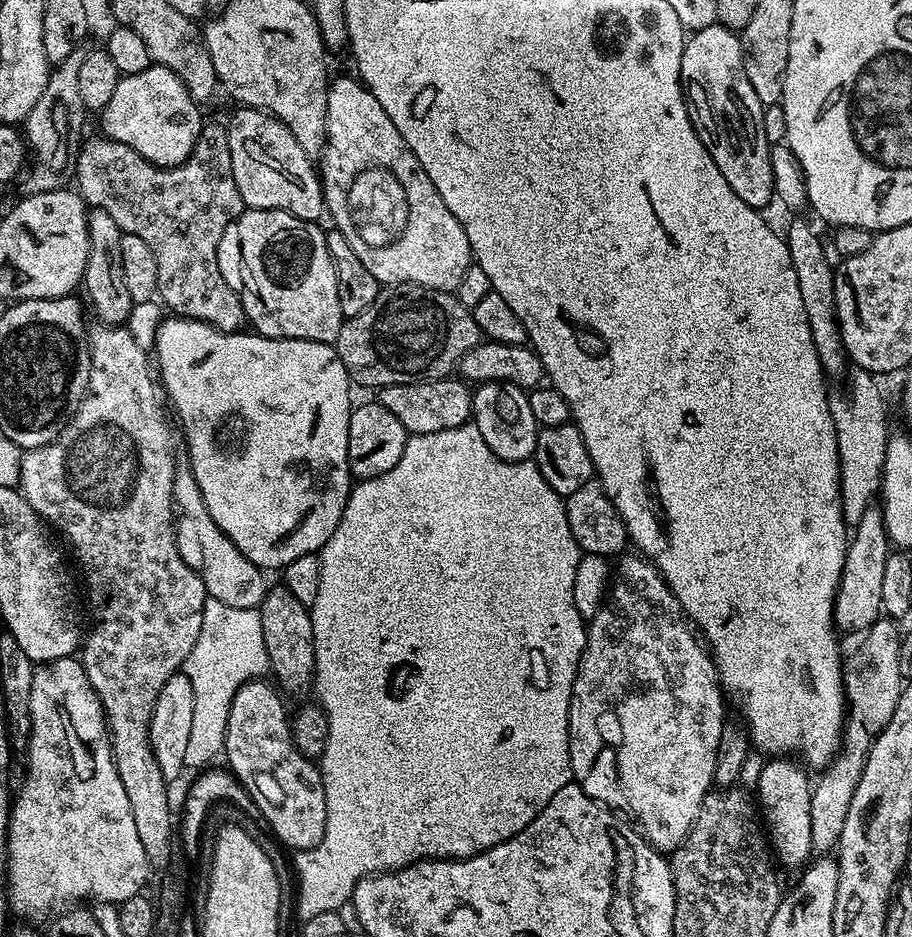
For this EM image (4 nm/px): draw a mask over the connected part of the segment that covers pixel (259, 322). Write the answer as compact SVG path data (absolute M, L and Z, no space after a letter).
M248 208L241 212L237 220L232 220L230 226L226 226L226 230L222 234L222 242L218 246L218 266L222 270L222 278L226 278L226 282L238 294L238 298L242 302L242 310L244 311L247 323L259 335L269 336L275 340L309 340L310 342L322 342L323 344L335 345L338 338L338 330L344 325L345 317L342 314L342 306L338 306L338 278L336 277L336 267L330 258L330 250L328 249L328 238L325 229L315 220L303 220L289 212L282 210L270 210L269 208Z

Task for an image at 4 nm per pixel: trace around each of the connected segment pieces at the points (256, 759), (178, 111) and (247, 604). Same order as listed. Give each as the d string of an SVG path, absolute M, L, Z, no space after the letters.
M247 680L234 694L222 756L228 759L227 770L257 804L268 832L285 849L305 852L318 846L326 834L326 794L319 767L294 746L290 712L280 701L281 693L266 681Z
M161 64L142 70L142 74L121 76L110 102L99 113L100 128L109 140L117 140L130 150L138 150L142 158L161 170L176 170L188 160L192 151L197 151L202 136L201 105L192 99L186 86L168 68Z
M177 471L174 478L175 507L184 511L185 520L176 520L176 545L178 554L182 554L182 562L200 573L209 597L226 606L259 609L270 587L269 581L264 581L265 573L210 518L206 510L206 502L202 498L202 490L198 490L198 482L194 482L191 471Z

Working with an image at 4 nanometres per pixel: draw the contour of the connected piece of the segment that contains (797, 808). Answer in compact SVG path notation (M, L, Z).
M772 758L765 763L762 774L758 778L758 786L754 790L755 799L758 801L758 812L766 829L767 843L775 859L779 863L781 860L788 868L799 869L809 859L808 854L811 855L814 850L810 838L812 784L807 774L809 775L795 759Z

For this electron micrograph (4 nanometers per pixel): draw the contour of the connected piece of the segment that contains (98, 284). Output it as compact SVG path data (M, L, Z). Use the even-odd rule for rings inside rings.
M92 208L88 213L88 233L90 234L90 254L86 258L82 292L88 295L99 323L113 326L127 325L128 315L134 311L134 305L122 271L122 246L120 245L122 233L118 222L114 222L114 218L106 214L106 210Z

